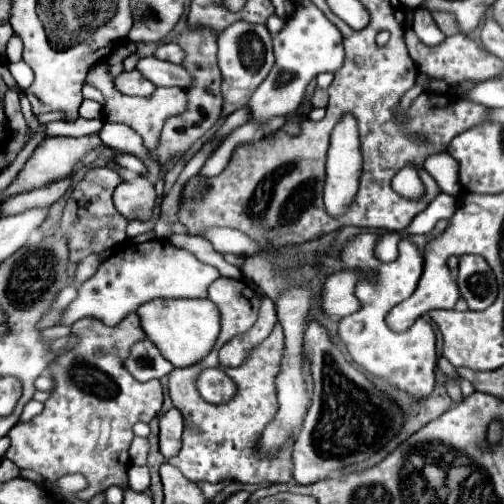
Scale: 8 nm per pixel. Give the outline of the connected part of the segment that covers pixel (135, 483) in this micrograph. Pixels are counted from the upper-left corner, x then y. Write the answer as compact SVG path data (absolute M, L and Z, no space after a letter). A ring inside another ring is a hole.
M132 465L132 467L128 469L128 487L130 487L130 489L136 489L136 491L146 491L148 485L150 485L148 467Z

